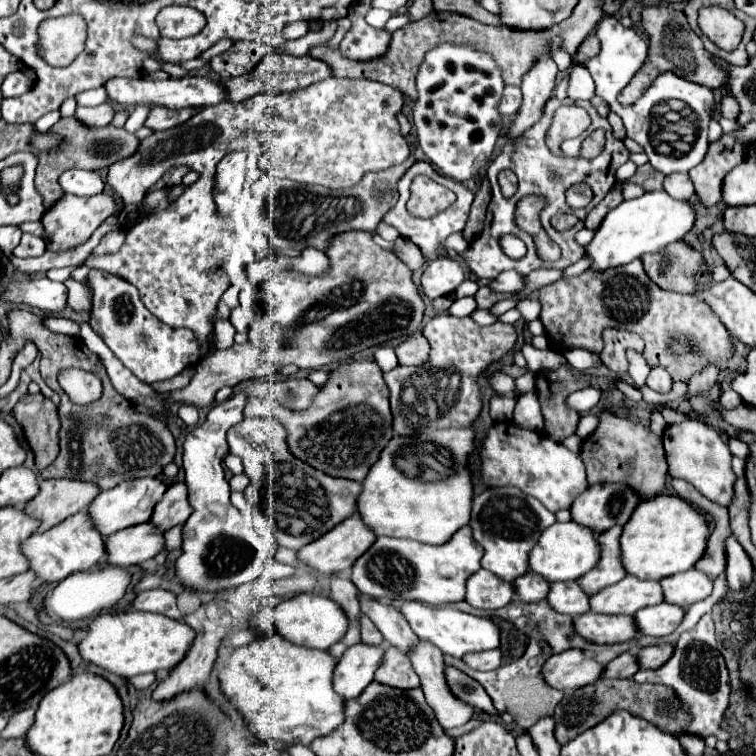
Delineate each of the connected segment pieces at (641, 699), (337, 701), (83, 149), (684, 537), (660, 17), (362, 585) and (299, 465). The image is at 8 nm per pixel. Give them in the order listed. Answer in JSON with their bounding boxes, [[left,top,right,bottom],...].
[[553,679,689,745],[217,635,343,747],[35,117,139,209],[619,495,707,581],[619,7,725,105],[351,525,481,605],[227,419,361,551]]

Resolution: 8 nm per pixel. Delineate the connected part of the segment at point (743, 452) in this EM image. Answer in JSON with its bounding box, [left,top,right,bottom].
[729,437,749,459]

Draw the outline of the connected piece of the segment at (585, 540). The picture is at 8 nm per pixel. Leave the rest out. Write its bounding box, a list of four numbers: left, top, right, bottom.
[529,521,599,583]

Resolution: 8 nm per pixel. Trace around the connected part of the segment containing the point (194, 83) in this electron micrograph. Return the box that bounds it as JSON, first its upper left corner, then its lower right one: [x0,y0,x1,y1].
[105,77,225,109]

